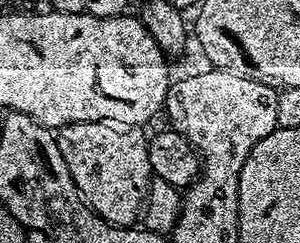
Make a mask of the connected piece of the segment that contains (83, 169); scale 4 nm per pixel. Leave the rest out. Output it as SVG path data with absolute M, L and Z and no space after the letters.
M83 121L64 125L56 133L58 151L62 151L62 159L66 159L66 167L70 167L70 175L78 187L80 196L102 220L110 225L135 226L144 212L148 189L152 185L154 176L148 154L149 138L144 137L144 132L143 128L134 125L117 125L115 121Z

